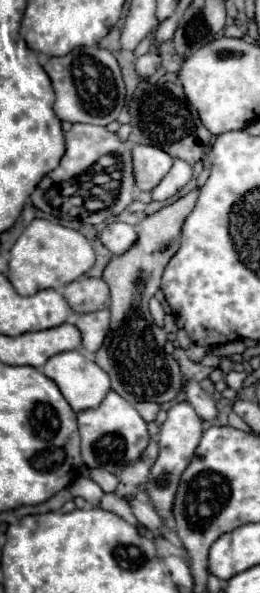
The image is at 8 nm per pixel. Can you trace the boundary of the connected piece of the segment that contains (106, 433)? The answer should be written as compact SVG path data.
M114 390L102 400L102 404L94 410L78 412L78 428L82 438L82 460L88 468L102 468L106 472L118 474L122 468L130 466L134 460L142 456L148 442L152 440L148 434L148 424L136 412L136 408L118 396Z

